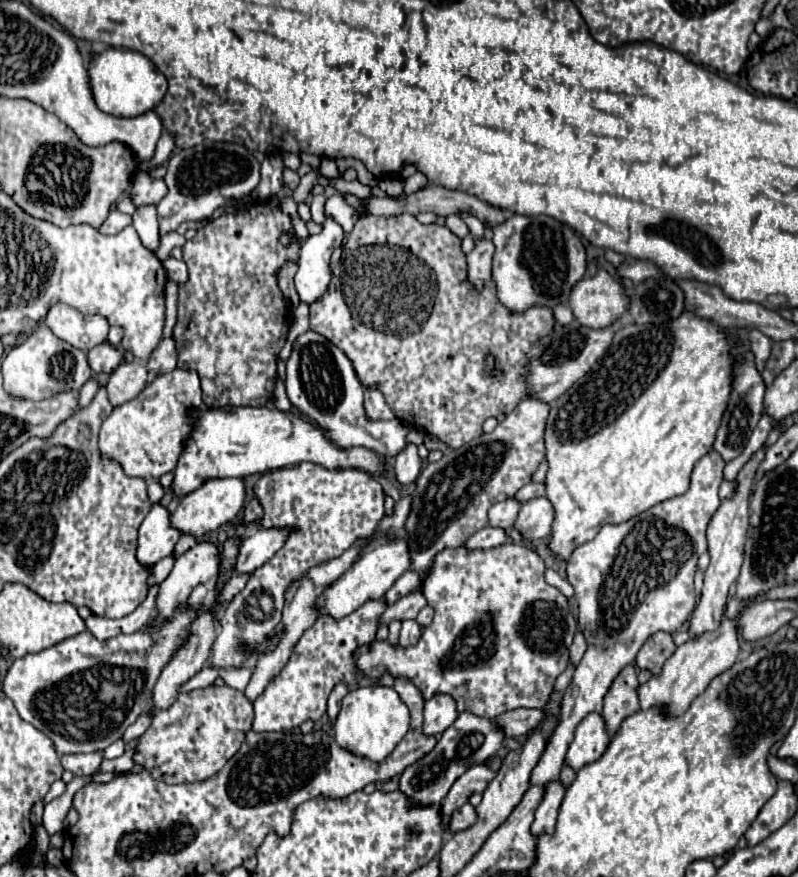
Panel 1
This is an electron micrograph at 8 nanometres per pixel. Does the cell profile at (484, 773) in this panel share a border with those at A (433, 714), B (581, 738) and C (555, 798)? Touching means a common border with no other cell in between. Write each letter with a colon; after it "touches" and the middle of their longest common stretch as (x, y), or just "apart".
A: apart
B: apart
C: apart

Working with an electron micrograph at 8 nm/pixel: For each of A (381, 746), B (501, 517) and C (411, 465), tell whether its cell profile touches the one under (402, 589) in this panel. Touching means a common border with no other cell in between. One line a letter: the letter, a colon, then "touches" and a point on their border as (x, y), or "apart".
A: apart
B: apart
C: apart

